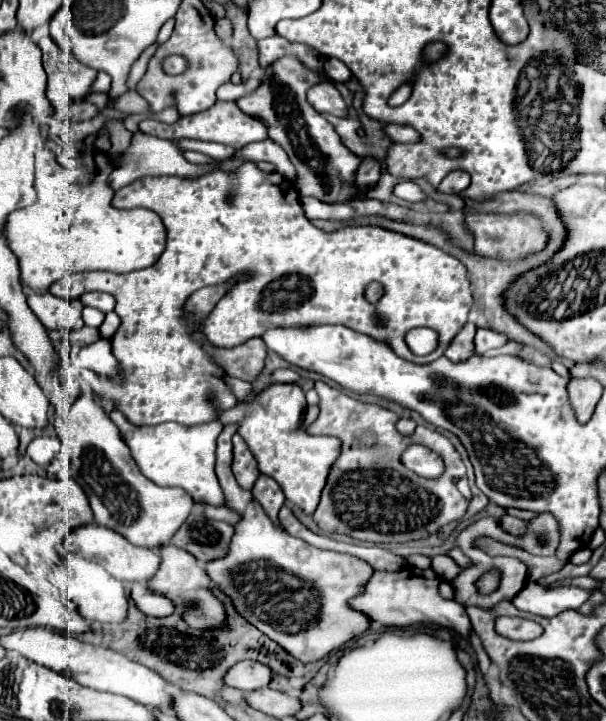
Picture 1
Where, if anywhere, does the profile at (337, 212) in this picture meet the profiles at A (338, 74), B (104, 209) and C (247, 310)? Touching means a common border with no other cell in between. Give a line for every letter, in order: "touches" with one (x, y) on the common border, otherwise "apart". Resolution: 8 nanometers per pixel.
A: apart
B: apart
C: touches (302, 209)

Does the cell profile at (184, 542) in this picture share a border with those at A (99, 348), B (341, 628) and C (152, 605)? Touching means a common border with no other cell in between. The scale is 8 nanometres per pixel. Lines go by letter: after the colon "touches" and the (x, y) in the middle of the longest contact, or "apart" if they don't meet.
A: apart
B: touches (228, 548)
C: apart

